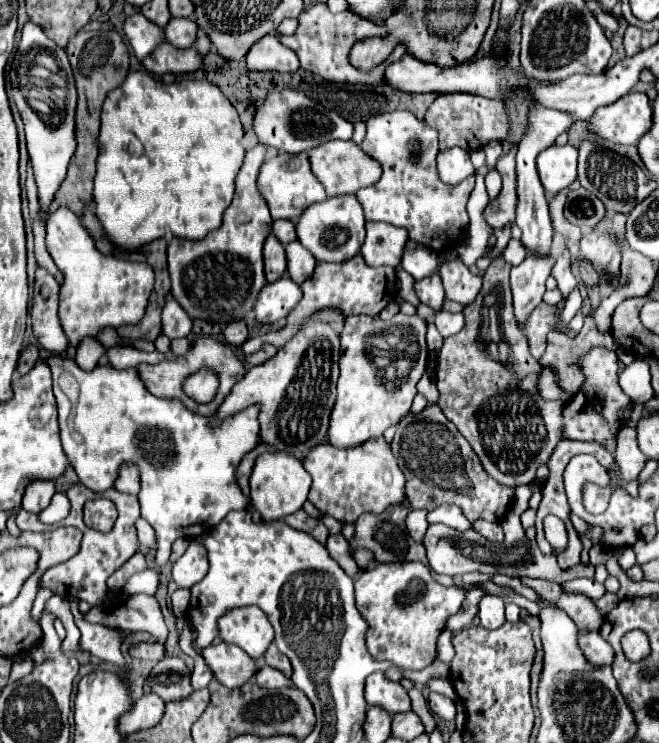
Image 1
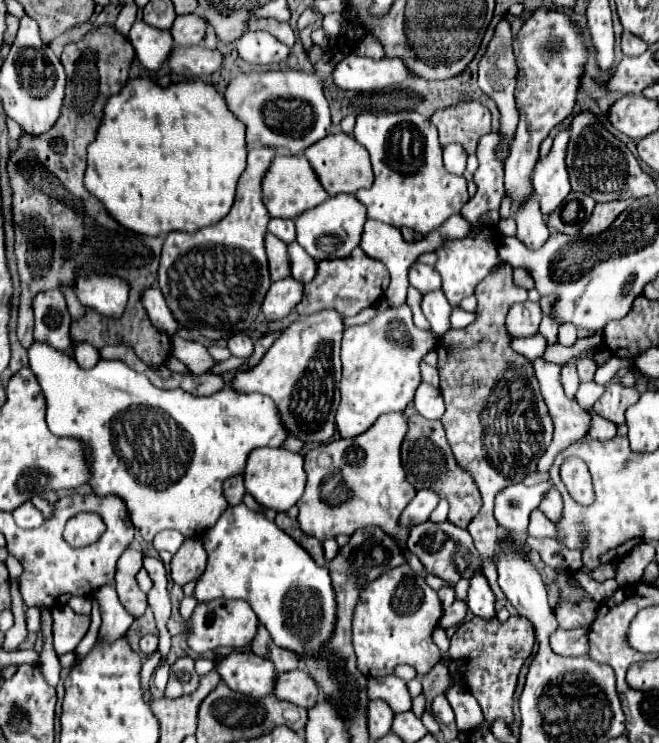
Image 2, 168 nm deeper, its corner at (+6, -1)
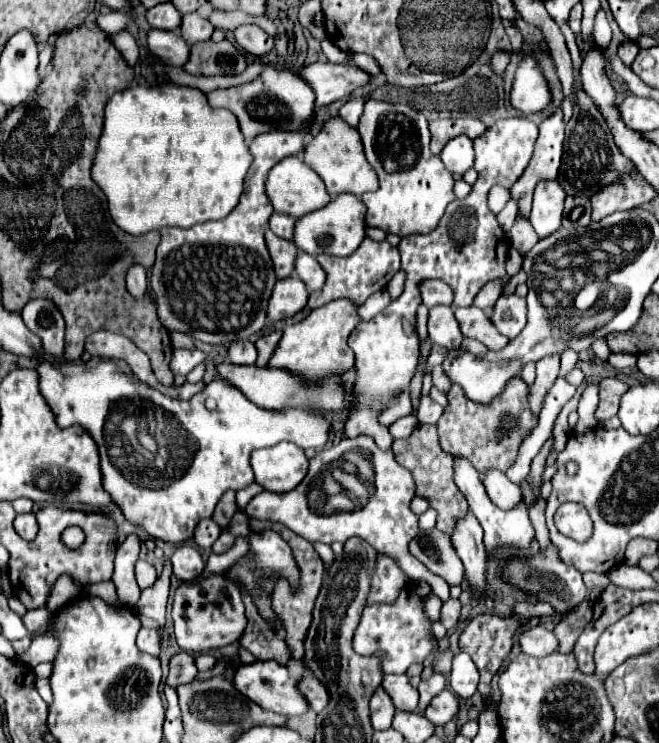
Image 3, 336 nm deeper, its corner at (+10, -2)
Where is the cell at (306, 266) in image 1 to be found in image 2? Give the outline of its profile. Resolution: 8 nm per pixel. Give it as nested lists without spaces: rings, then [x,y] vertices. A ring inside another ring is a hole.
[[[295,241],[289,245],[289,259],[291,259],[291,273],[297,281],[309,283],[317,273],[317,261],[305,253],[305,249]]]

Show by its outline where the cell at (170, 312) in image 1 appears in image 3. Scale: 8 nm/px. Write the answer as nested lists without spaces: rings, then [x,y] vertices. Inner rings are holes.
[[[139,264],[129,268],[129,274],[127,274],[127,290],[129,290],[129,294],[133,294],[133,298],[147,298],[149,296],[147,274],[145,274],[145,270]]]

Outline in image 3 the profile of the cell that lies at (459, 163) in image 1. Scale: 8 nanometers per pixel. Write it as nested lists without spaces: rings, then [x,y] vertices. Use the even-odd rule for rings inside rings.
[[[457,136],[449,140],[449,144],[441,152],[441,160],[445,168],[453,176],[463,176],[467,168],[473,166],[473,142],[467,136]]]

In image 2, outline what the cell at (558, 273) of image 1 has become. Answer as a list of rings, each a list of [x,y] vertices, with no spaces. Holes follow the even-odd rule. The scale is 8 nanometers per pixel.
[[[547,297],[545,301],[541,301],[543,321],[539,325],[539,333],[547,339],[547,345],[555,345],[557,343],[557,327],[559,325],[553,325],[553,321],[549,321],[549,305],[553,305],[553,297]]]

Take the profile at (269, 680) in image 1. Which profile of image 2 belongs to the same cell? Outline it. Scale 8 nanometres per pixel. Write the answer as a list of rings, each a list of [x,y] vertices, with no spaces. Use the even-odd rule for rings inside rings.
[[[295,669],[295,671],[277,675],[275,695],[277,695],[277,699],[285,699],[299,707],[311,709],[319,699],[319,689],[307,671]]]

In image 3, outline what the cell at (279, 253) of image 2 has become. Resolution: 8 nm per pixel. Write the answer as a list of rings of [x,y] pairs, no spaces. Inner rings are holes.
[[[271,230],[265,232],[265,242],[273,260],[273,268],[277,278],[289,278],[295,268],[295,256],[297,256],[297,246],[293,242],[287,242],[279,236],[275,236]]]

